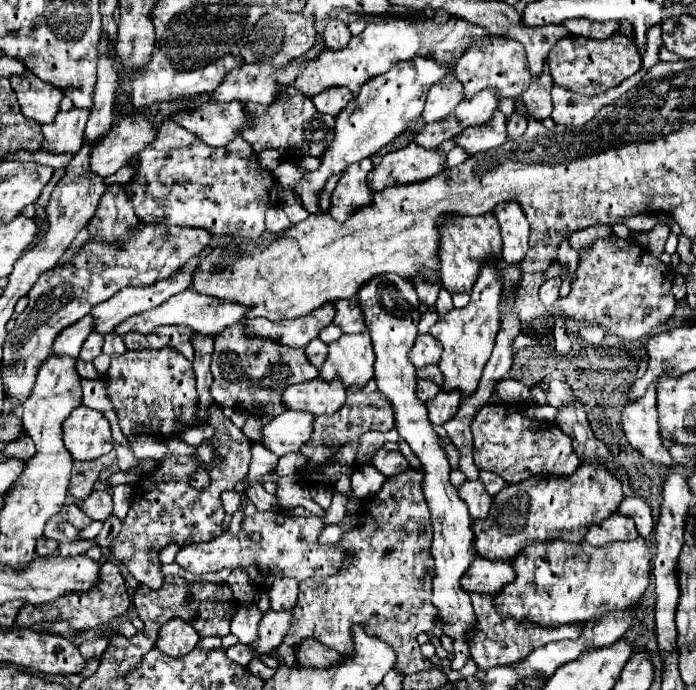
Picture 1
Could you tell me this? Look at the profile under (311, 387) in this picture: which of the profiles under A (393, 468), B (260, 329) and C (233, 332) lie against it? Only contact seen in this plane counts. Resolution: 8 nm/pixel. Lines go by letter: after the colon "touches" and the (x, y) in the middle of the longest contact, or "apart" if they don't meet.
A: apart
B: apart
C: touches (292, 384)

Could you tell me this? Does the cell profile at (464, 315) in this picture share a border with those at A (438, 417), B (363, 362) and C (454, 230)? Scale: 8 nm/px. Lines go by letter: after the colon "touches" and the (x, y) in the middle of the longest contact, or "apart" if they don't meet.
A: touches (453, 390)
B: apart
C: touches (479, 273)

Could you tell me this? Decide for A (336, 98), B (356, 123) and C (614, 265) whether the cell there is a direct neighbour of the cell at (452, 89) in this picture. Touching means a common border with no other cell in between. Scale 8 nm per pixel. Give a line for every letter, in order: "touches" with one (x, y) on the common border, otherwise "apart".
A: apart
B: touches (430, 88)
C: apart

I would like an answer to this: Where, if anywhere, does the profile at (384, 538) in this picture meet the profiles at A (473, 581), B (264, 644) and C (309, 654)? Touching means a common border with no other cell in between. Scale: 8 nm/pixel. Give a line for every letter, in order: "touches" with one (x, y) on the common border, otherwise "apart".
A: apart
B: touches (286, 631)
C: touches (321, 644)

